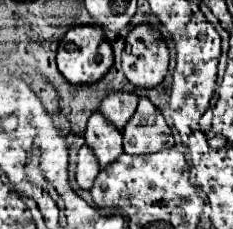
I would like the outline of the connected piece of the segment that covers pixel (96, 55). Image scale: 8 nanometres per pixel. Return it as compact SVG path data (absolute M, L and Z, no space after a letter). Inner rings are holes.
M78 25L68 29L68 33L62 37L60 45L58 45L58 69L60 73L74 85L90 85L96 83L98 79L102 79L106 75L106 71L112 67L114 55L112 55L112 45L108 41L108 37L104 35L104 31L100 27L94 25Z

